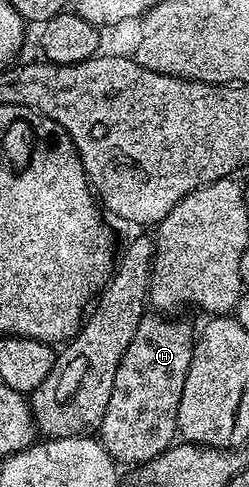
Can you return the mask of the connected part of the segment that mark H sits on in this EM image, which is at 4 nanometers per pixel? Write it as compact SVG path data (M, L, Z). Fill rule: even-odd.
M162 313L147 314L136 329L132 341L126 346L120 365L114 368L114 384L108 397L108 409L102 418L100 442L110 443L108 454L118 465L131 459L134 465L145 465L164 454L178 435L178 410L180 397L184 393L184 381L192 365L192 353L196 342L196 331L178 317L167 317Z

